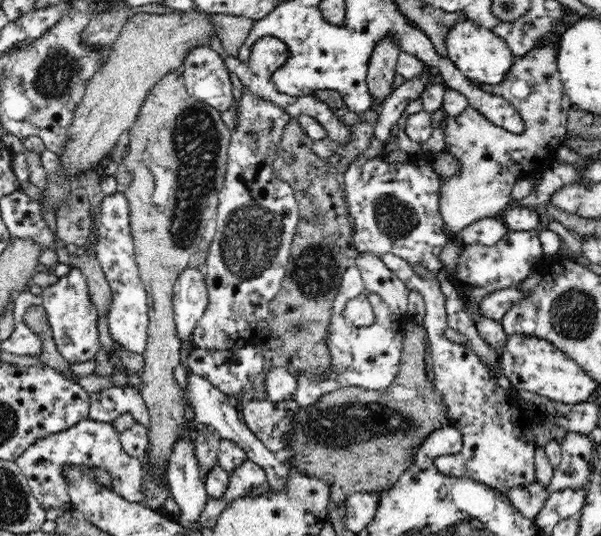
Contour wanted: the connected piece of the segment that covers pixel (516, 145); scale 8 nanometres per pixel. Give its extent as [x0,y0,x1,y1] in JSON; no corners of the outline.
[439,46,572,235]

